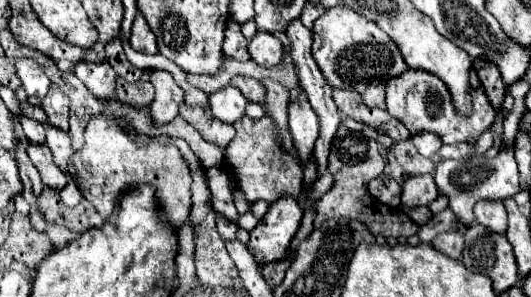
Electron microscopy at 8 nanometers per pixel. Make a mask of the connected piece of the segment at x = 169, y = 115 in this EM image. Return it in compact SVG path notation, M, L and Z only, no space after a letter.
M146 69L148 81L154 85L156 95L150 105L150 115L156 125L170 123L178 115L178 107L184 99L182 89L176 85L172 73L162 69Z

